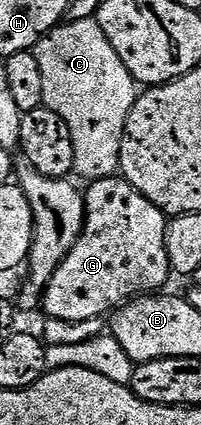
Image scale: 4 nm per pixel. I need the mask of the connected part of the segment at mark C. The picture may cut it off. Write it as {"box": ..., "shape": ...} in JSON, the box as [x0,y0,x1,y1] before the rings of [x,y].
{"box":[35,18,139,181],"shape":[[[96,18],[69,22],[65,21],[54,27],[36,45],[35,54],[39,61],[39,69],[43,73],[41,102],[55,113],[59,113],[71,129],[71,139],[75,145],[74,172],[78,176],[81,174],[85,181],[107,179],[116,176],[121,166],[125,126],[131,109],[137,104],[139,84],[129,72],[129,66],[121,60],[119,53],[111,45]]]}

